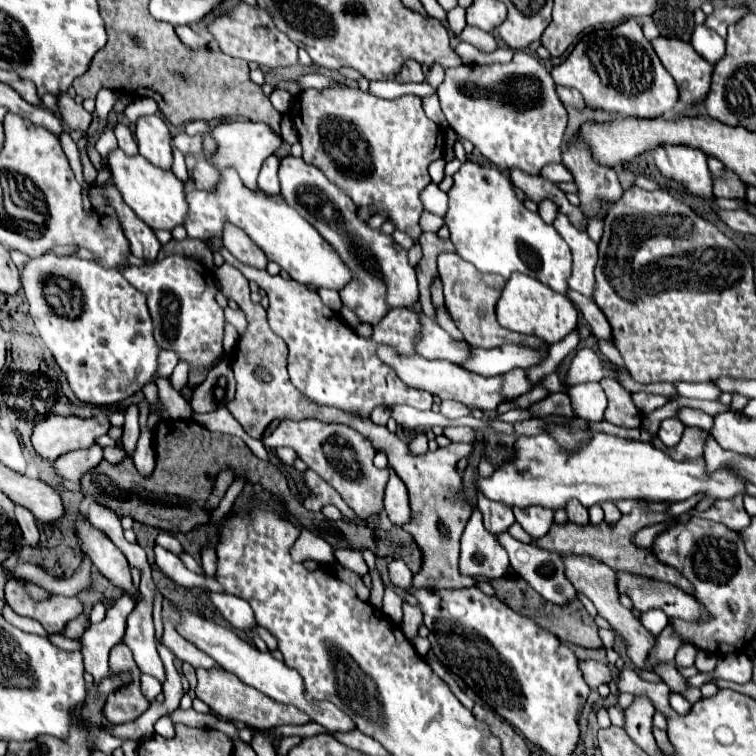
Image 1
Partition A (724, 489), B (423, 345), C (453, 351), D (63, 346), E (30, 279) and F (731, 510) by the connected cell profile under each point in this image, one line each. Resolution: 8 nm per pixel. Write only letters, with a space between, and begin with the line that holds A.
A
B C
D E
F

